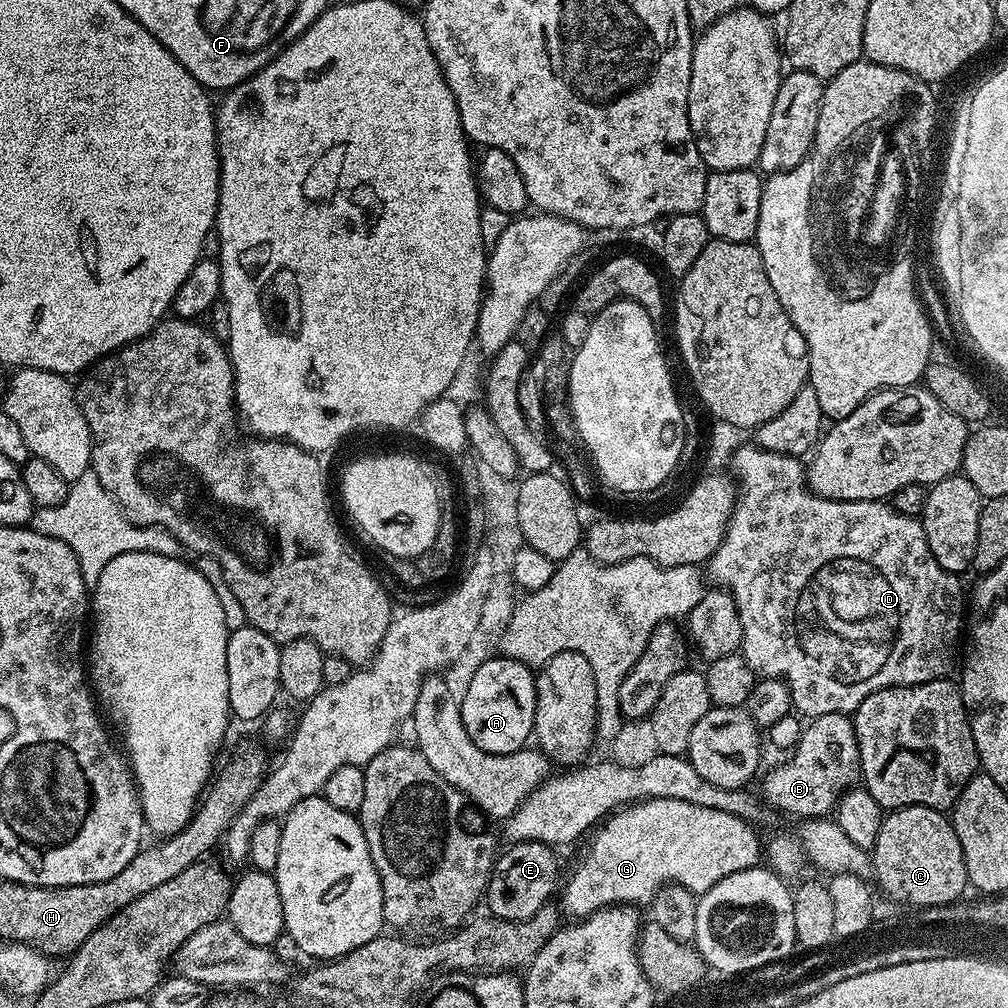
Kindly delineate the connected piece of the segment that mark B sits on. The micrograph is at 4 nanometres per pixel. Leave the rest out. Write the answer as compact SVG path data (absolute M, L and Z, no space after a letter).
M843 712L811 717L800 733L800 740L791 749L785 764L765 771L762 796L780 812L799 818L824 818L833 811L836 801L853 787L858 776L860 755L852 716Z

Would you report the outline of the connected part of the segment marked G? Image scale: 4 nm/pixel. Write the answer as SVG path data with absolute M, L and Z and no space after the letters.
M649 798L639 802L633 802L627 806L621 806L611 813L587 837L588 845L584 848L584 853L580 856L580 861L572 868L572 873L568 876L568 881L563 881L562 892L564 888L564 900L562 899L562 908L565 913L568 912L569 917L583 918L594 914L600 908L610 908L613 906L644 906L651 905L652 900L660 893L660 889L665 886L677 884L686 890L703 894L706 890L710 890L710 886L714 886L718 882L722 882L722 878L726 878L730 874L734 874L738 870L746 870L747 868L755 868L762 860L762 840L760 844L760 836L755 832L753 825L747 820L738 818L734 814L726 814L726 810L714 810L710 806L694 806L694 802L682 802L678 798Z

